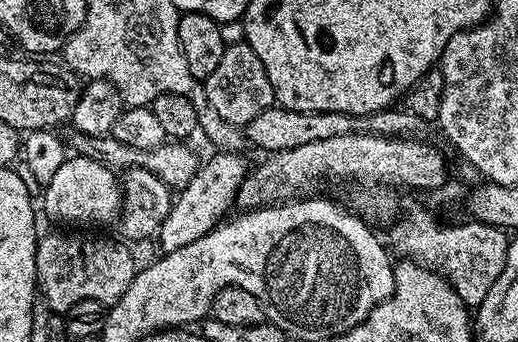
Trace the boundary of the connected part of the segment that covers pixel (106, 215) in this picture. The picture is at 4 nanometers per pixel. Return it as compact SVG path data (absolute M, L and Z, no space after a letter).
M82 156L68 157L42 191L47 214L59 222L111 222L123 209L121 178L105 164Z

